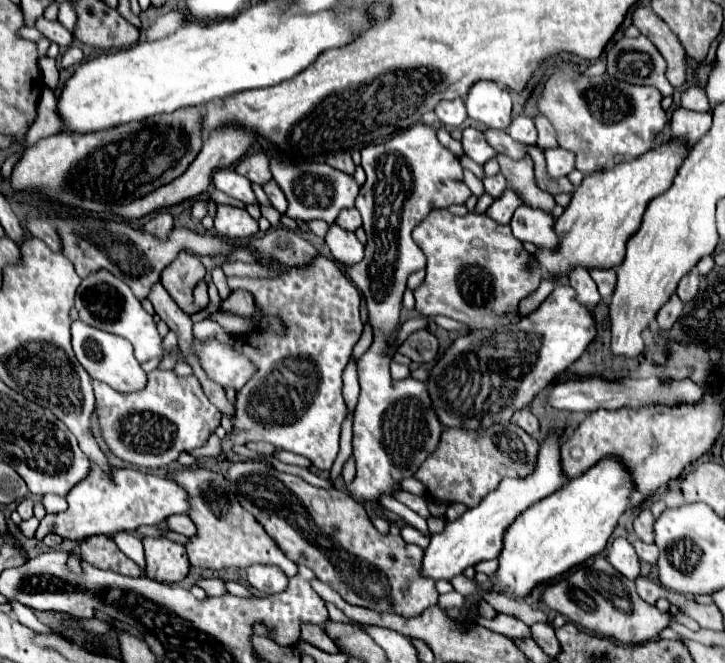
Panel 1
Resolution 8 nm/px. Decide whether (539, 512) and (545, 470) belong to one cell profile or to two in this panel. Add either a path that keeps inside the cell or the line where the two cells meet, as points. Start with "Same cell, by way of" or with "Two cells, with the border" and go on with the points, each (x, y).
Two cells, with the border (520, 514), (528, 509), (530, 505), (534, 505), (534, 503), (541, 501), (544, 497), (552, 495), (554, 491), (558, 491), (563, 486)

